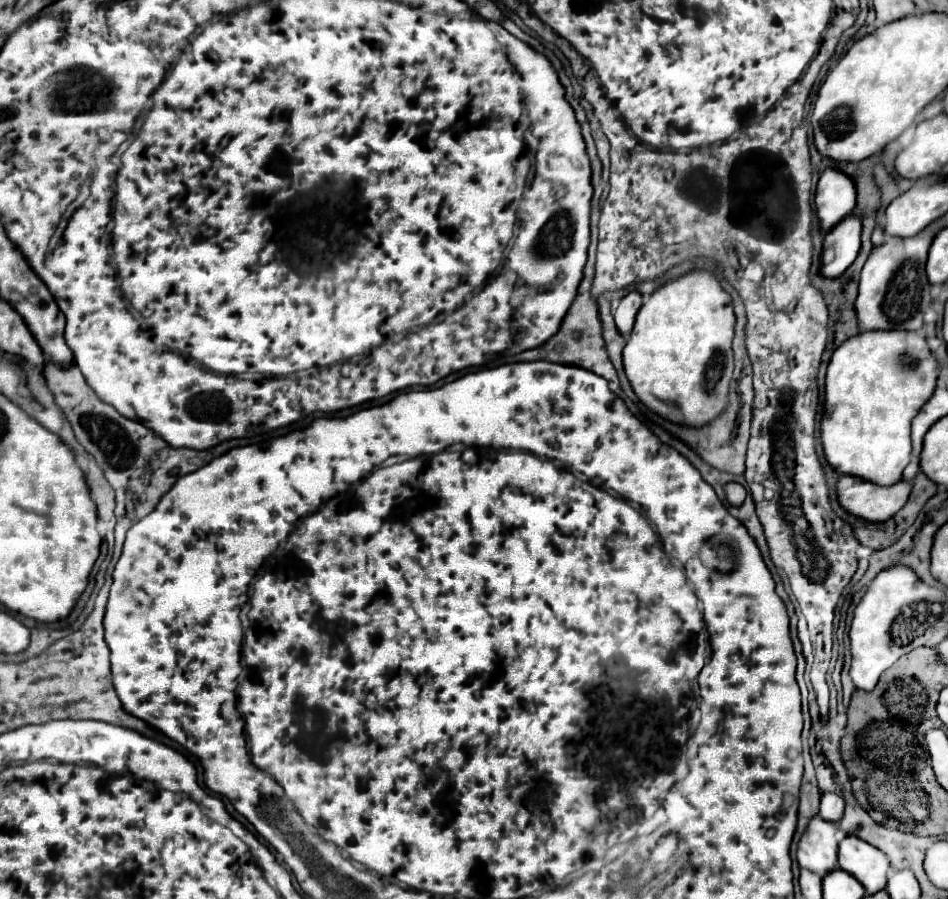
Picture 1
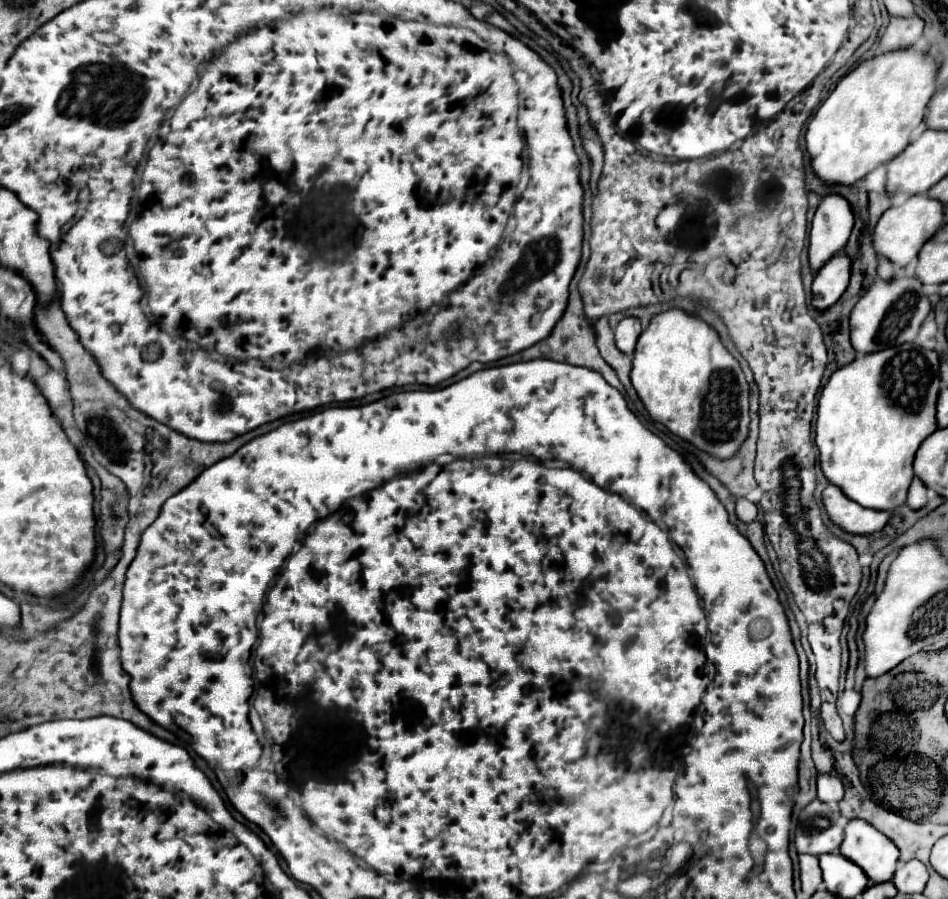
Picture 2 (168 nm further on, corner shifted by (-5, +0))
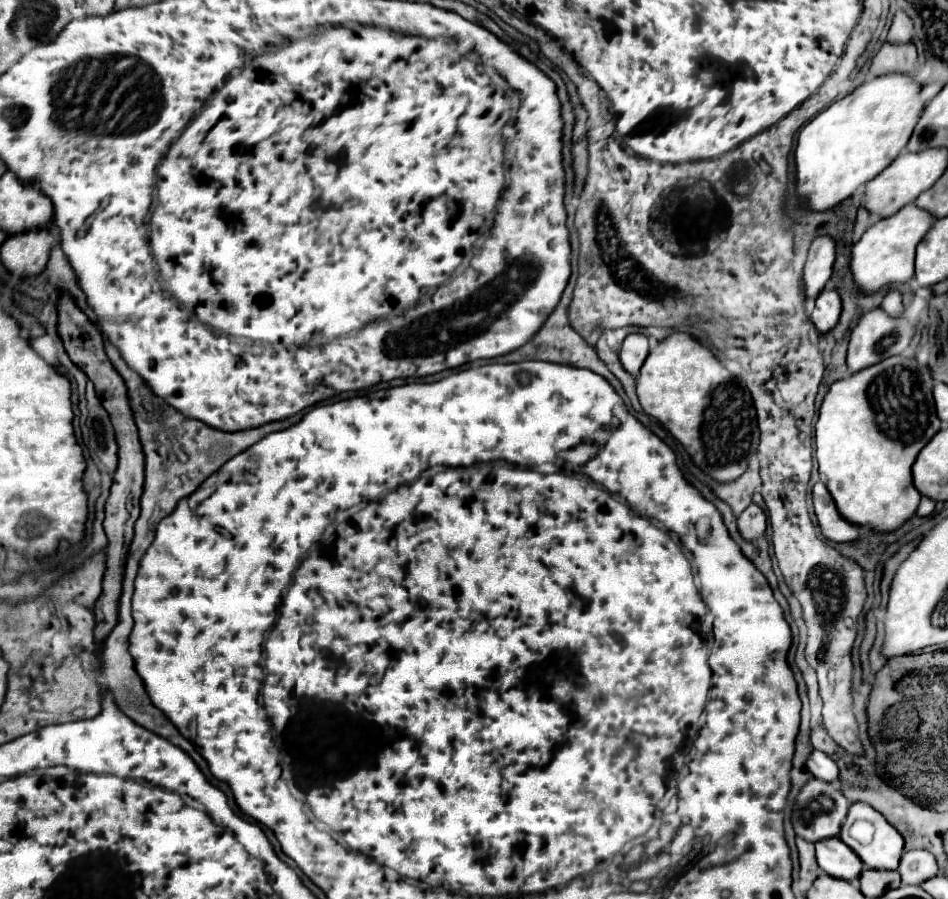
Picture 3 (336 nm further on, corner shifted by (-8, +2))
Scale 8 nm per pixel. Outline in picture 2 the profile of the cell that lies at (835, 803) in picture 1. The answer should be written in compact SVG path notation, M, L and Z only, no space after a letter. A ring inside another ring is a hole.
M820 774L818 780L816 780L816 786L818 786L818 800L824 802L824 804L836 804L844 798L842 782L834 776Z

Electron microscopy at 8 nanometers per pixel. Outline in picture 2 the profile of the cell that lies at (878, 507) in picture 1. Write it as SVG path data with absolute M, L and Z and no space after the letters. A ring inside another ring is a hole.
M830 484L824 492L824 506L828 510L828 516L842 526L846 532L852 534L872 534L878 532L886 526L890 520L892 512L882 512L882 510L872 510L864 508L856 502L852 502L840 488Z

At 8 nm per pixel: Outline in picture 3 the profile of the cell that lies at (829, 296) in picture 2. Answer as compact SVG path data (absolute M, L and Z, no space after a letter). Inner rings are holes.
M823 290L815 300L815 308L811 314L811 322L817 334L827 334L829 330L833 330L839 322L839 314L841 314L839 294L835 294L835 290Z

